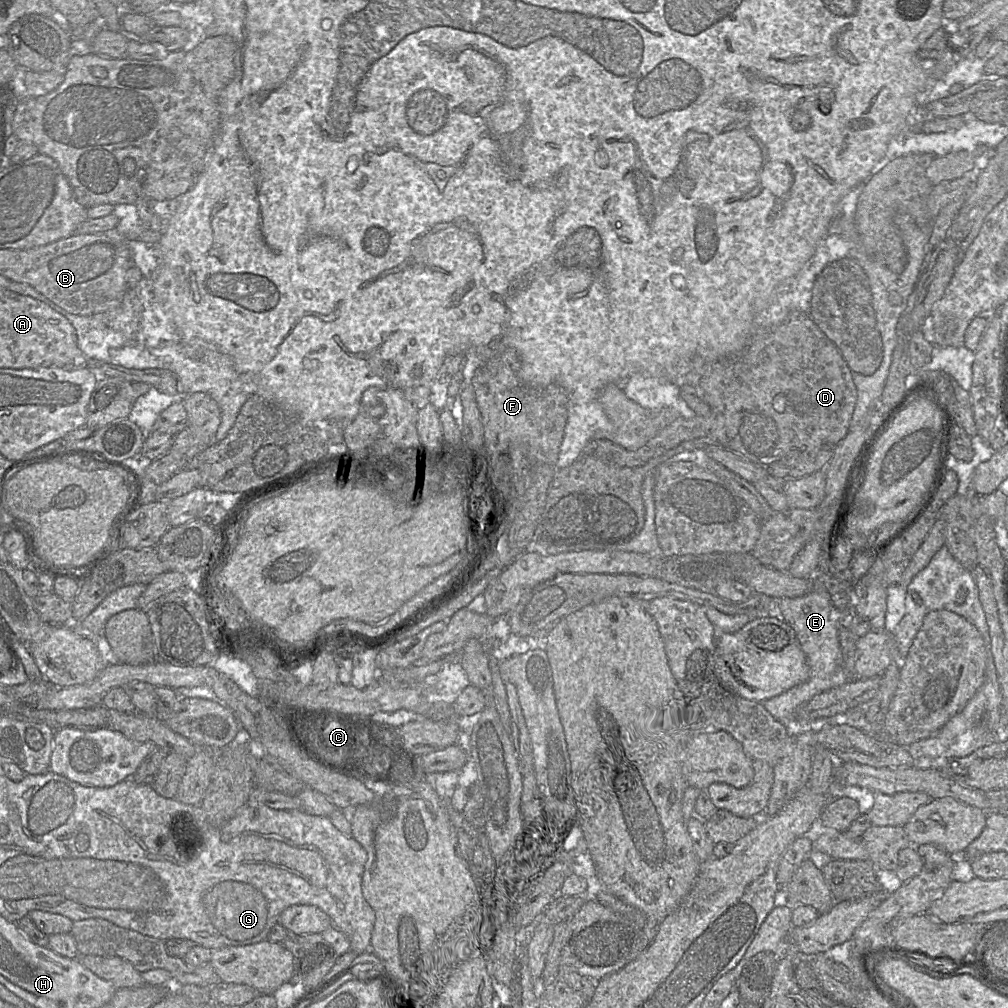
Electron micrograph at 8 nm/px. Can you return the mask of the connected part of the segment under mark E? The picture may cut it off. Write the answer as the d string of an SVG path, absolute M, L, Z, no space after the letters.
M816 575L810 578L812 588L807 594L779 598L780 616L794 630L809 668L809 677L805 682L762 702L767 711L782 724L797 720L796 710L800 705L809 702L816 695L846 682L846 672L843 673L842 670L843 657L839 642L841 613L833 605L831 596L820 578Z

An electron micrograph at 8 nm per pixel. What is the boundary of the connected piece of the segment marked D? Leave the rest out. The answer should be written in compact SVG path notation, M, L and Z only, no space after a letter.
M808 313L789 314L776 328L759 331L741 355L707 364L699 385L711 407L708 417L679 417L636 450L625 449L607 439L592 440L572 464L557 469L534 540L553 545L598 544L606 547L631 541L641 532L645 522L642 484L646 476L672 456L707 445L718 445L739 454L781 480L824 471L836 445L849 430L857 400L852 374L839 349Z

